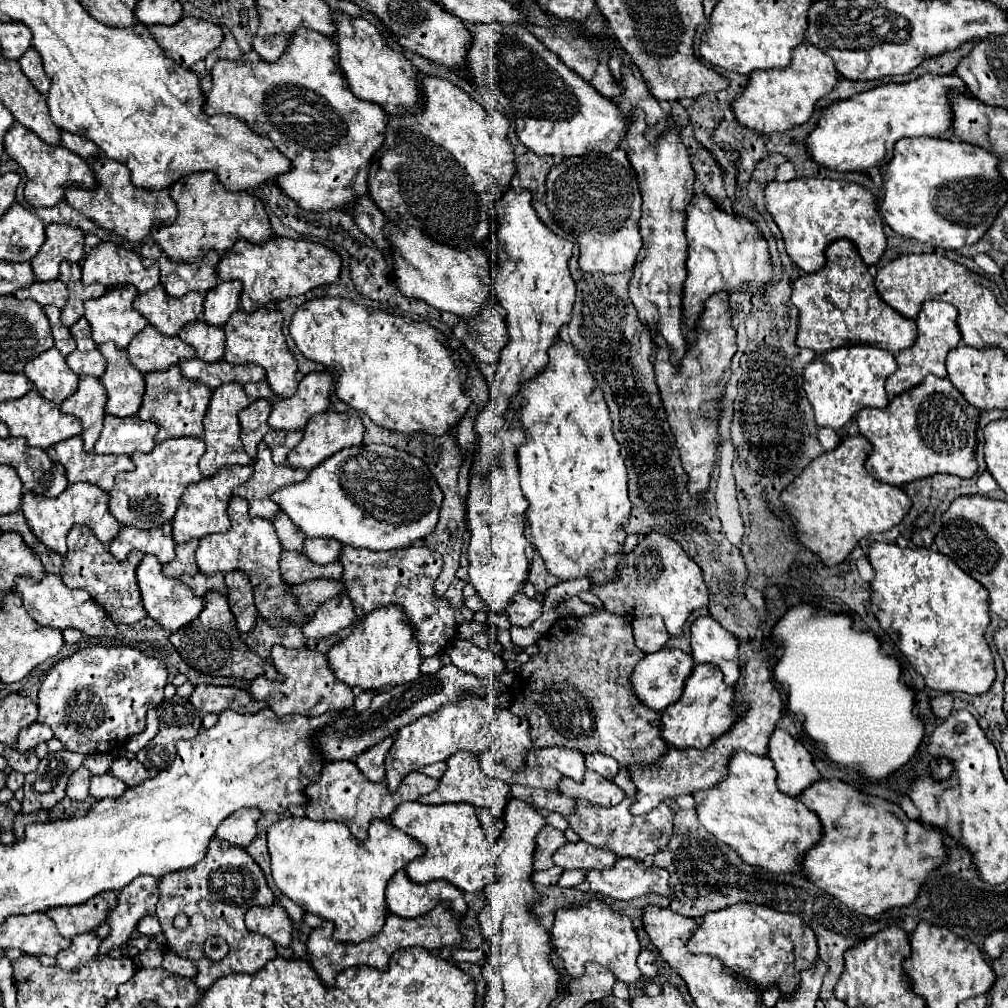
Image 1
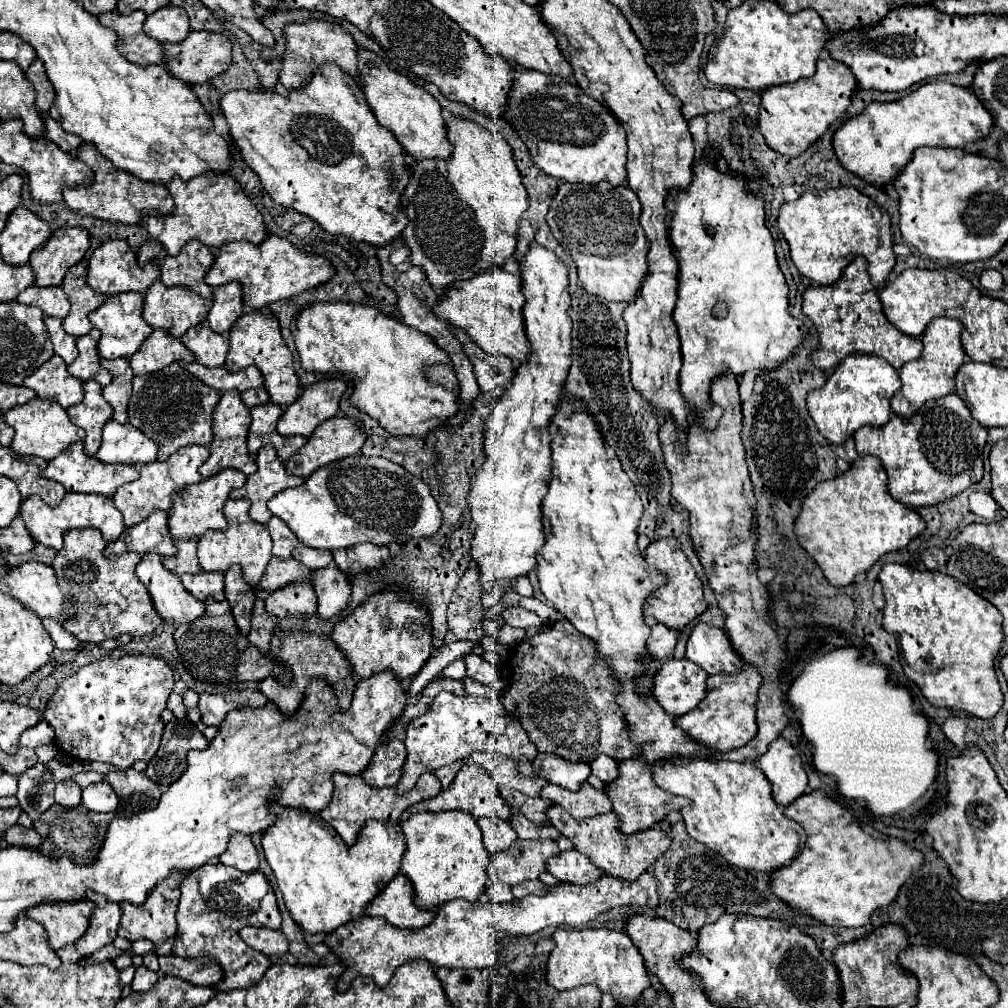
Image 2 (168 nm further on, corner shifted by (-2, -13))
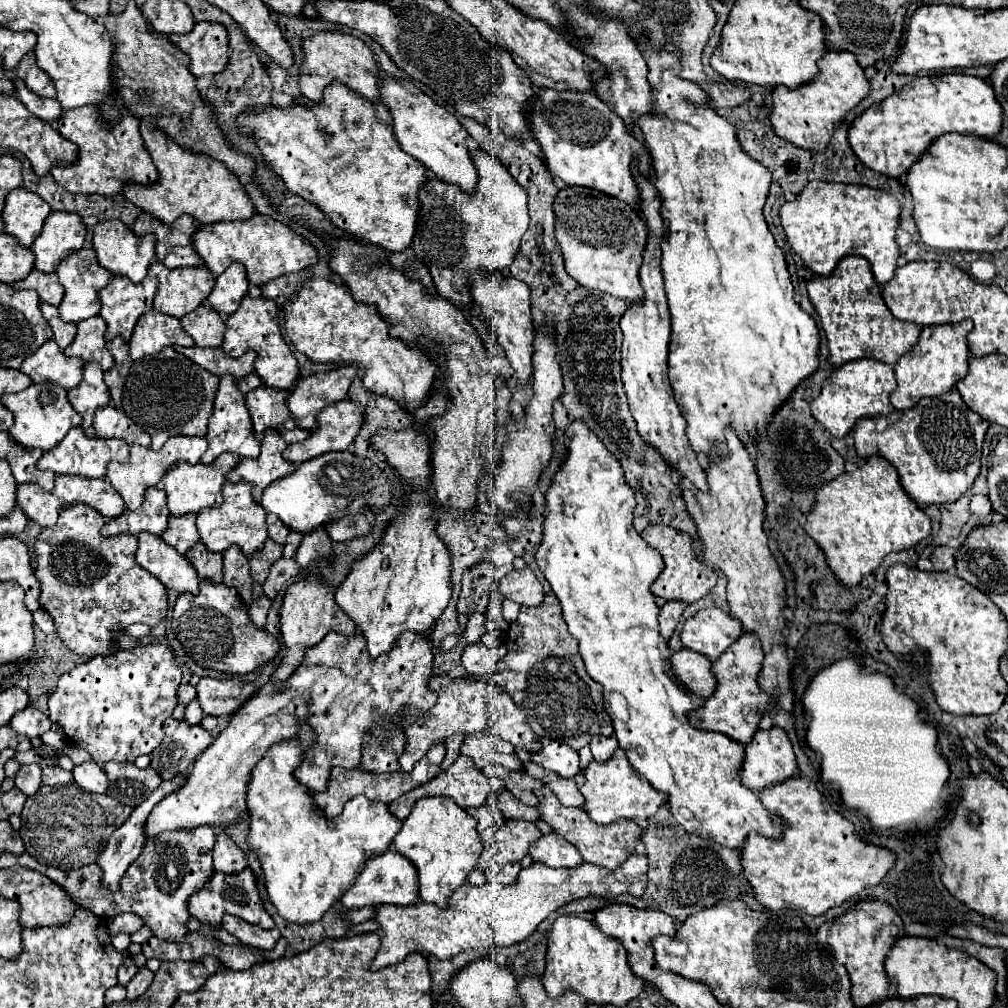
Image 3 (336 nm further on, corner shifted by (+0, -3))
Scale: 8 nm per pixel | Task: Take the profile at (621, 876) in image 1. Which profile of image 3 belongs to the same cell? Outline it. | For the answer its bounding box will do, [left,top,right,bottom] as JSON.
[371,854,647,966]

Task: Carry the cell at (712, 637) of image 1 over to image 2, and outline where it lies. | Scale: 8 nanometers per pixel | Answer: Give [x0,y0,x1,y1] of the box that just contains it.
[687,622,743,674]

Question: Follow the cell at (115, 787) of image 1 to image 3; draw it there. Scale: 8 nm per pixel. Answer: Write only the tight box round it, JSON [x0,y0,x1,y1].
[73,762,109,794]

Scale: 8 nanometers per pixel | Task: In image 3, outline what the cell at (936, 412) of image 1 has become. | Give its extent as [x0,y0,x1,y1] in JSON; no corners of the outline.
[853,390,989,504]

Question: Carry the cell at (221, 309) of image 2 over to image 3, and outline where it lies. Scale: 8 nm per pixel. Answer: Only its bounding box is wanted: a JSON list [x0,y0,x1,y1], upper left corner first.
[207,262,249,316]

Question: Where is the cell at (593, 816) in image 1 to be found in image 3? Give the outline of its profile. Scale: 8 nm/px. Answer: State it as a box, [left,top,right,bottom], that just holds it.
[537,786,643,870]

